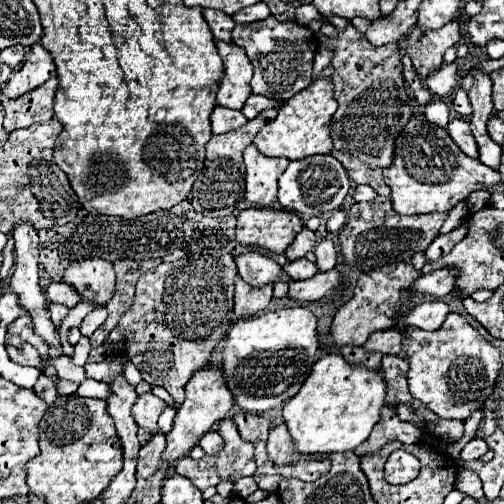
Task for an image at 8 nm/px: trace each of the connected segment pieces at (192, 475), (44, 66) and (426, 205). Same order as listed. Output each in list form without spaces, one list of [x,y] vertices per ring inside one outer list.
[[[224,419],[220,423],[218,433],[222,433],[222,437],[226,439],[226,447],[224,447],[224,451],[220,455],[216,455],[216,457],[204,455],[200,461],[194,461],[190,457],[182,457],[182,459],[178,459],[178,465],[176,465],[176,473],[182,475],[182,477],[186,477],[186,479],[190,479],[200,491],[204,491],[206,487],[218,485],[224,479],[236,481],[238,477],[254,475],[254,469],[256,469],[256,461],[254,461],[254,455],[252,455],[254,453],[254,445],[242,441],[242,437],[236,431],[236,425],[230,419]]]
[[[40,43],[30,45],[30,51],[26,53],[26,57],[28,59],[22,63],[22,67],[12,73],[10,81],[2,89],[10,99],[24,95],[26,91],[32,91],[34,87],[40,87],[42,83],[46,83],[46,79],[56,75],[54,59]]]
[[[414,111],[414,117],[404,127],[402,139],[398,139],[398,151],[394,153],[394,163],[386,169],[386,183],[392,189],[392,207],[400,215],[446,213],[472,191],[490,189],[500,181],[502,177],[498,171],[486,167],[480,159],[464,155],[446,129],[430,125],[418,111]]]

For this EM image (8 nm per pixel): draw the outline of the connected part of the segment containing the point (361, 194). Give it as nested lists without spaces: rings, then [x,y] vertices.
[[[356,185],[354,187],[354,201],[372,201],[378,193],[370,185]]]

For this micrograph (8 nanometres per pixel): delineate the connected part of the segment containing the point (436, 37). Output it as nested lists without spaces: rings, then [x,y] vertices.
[[[458,21],[448,23],[438,31],[418,31],[418,27],[414,27],[414,31],[410,31],[410,35],[406,37],[406,53],[410,55],[418,77],[428,77],[438,71],[442,65],[442,55],[458,41]]]

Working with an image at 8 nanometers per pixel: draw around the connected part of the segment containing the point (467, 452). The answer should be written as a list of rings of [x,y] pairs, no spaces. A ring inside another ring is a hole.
[[[474,437],[474,439],[462,449],[462,453],[460,453],[460,463],[470,461],[470,459],[478,459],[478,457],[482,457],[488,449],[490,449],[490,447],[484,443],[484,439]]]

